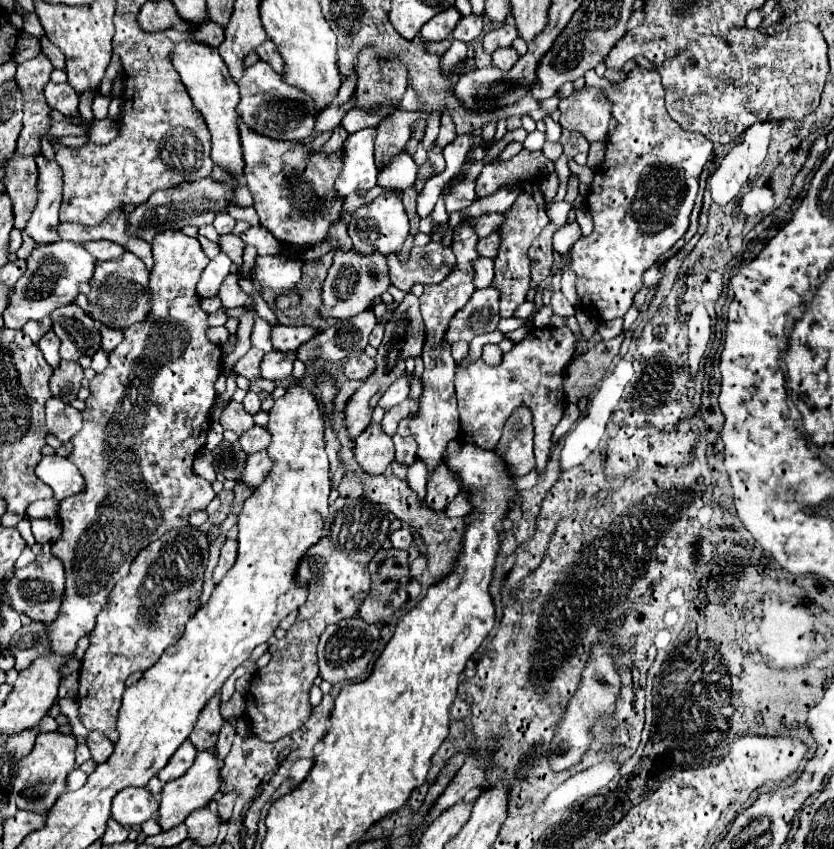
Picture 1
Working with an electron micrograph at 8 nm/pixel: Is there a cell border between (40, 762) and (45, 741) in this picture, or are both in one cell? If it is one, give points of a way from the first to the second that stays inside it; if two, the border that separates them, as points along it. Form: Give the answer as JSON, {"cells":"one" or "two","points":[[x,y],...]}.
{"cells":"one","points":[[48,754]]}

